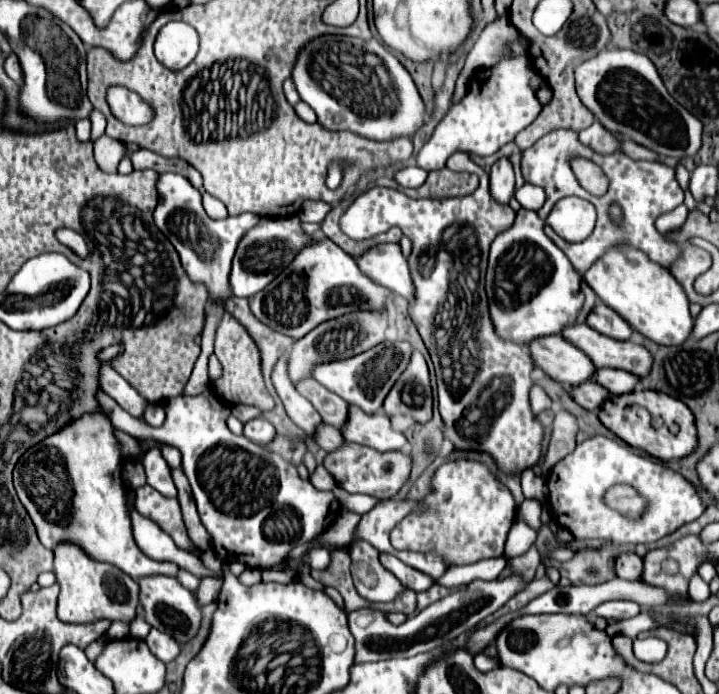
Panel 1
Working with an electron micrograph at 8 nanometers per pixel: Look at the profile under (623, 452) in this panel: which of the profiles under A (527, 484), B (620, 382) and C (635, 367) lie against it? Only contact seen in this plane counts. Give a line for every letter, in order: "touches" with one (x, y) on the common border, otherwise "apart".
A: touches (548, 489)
B: apart
C: apart

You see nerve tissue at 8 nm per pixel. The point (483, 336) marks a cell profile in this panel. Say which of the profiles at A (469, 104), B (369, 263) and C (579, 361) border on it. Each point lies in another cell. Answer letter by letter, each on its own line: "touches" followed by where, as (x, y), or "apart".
A: touches (457, 151)
B: touches (411, 280)
C: touches (531, 357)

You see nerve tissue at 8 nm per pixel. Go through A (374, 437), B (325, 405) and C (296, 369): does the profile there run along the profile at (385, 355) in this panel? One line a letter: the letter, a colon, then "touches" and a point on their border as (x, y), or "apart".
A: touches (362, 410)
B: touches (329, 389)
C: touches (347, 357)

